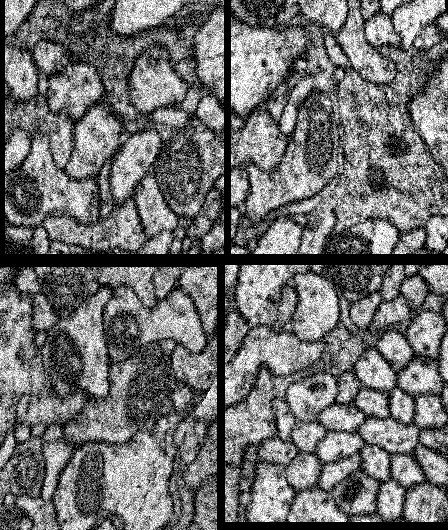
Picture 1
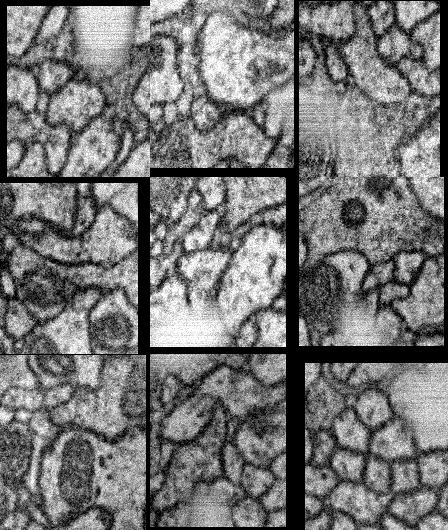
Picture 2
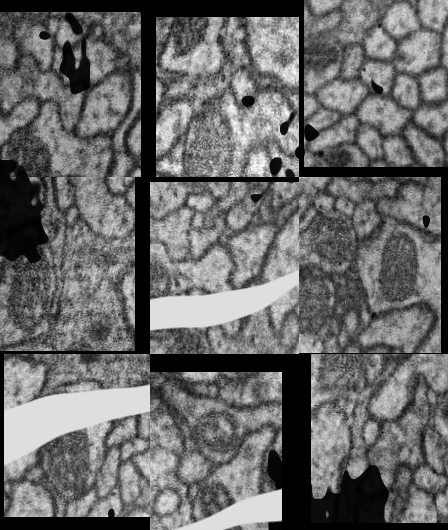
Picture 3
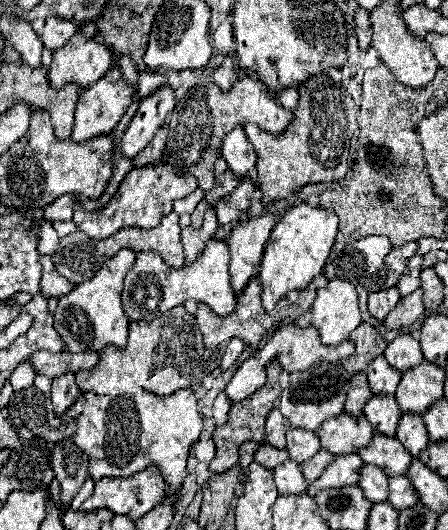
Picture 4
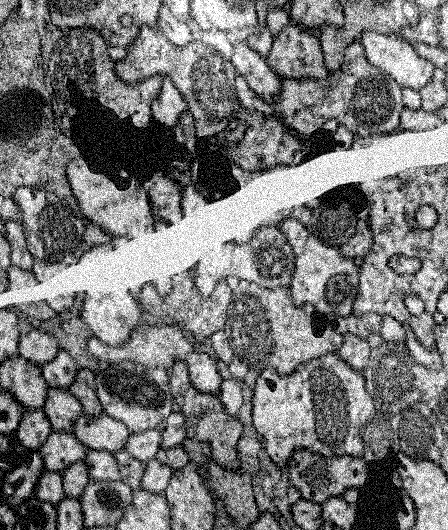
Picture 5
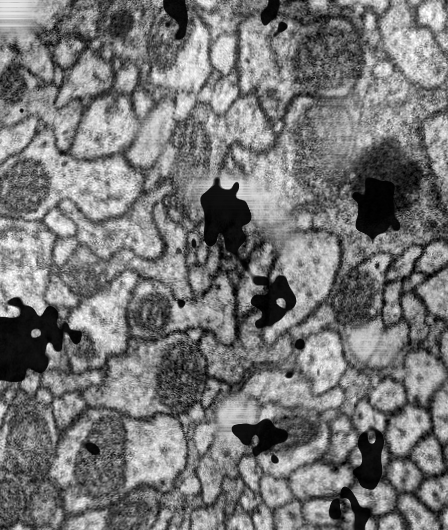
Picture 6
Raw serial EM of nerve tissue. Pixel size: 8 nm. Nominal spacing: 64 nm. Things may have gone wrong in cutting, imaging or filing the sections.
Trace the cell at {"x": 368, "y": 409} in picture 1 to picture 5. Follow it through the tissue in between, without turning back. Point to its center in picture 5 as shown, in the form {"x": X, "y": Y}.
{"x": 62, "y": 407}

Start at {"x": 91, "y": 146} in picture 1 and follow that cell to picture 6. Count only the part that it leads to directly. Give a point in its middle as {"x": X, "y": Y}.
{"x": 109, "y": 124}

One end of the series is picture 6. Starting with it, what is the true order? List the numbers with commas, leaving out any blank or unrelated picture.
6, 5, 4, 3, 2, 1

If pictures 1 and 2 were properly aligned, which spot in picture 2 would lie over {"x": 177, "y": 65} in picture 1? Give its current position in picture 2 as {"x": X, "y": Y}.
{"x": 175, "y": 66}

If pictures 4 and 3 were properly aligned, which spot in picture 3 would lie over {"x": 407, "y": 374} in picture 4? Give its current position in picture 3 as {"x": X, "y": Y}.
{"x": 404, "y": 39}

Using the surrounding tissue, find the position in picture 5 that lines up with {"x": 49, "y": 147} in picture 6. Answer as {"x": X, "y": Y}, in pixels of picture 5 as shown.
{"x": 346, "y": 61}

